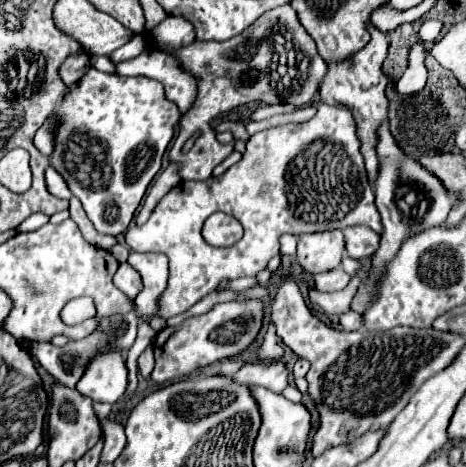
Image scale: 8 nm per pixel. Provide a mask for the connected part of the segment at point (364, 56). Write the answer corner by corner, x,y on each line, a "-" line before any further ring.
373,23
367,25
367,31
371,33
371,41
357,53
353,53
347,59
339,59
339,61
327,61
327,73
319,85
319,97
323,103
327,105
343,105
353,113
353,119
357,123
357,137
361,141
361,155
365,159
365,167
369,173
369,181
373,185
375,177
377,177
377,153
375,153
375,145
377,145
377,129
379,125
387,119
387,97
385,97
385,85
387,85
387,77
381,71
381,63
387,57
387,47
389,47
389,39
385,33
377,31
373,27

